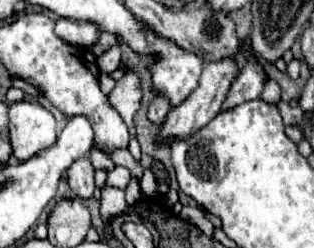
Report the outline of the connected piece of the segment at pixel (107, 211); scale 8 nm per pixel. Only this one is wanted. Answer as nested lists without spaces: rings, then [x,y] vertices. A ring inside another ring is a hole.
[[[103,186],[101,188],[101,220],[109,224],[109,220],[115,214],[121,214],[127,208],[125,202],[125,190],[115,186]]]

